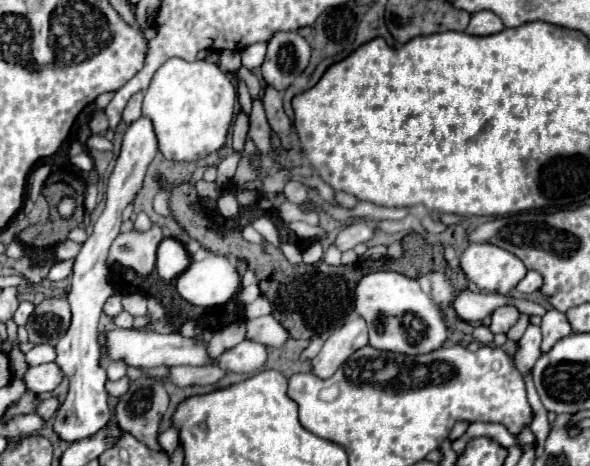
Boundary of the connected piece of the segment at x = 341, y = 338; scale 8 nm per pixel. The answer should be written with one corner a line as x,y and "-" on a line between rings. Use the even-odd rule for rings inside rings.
356,316
350,322
346,322
342,328
338,328
326,342
320,354
314,360
314,374
320,378
330,378
348,356
352,356
356,350
364,348
368,344
368,328
366,322

